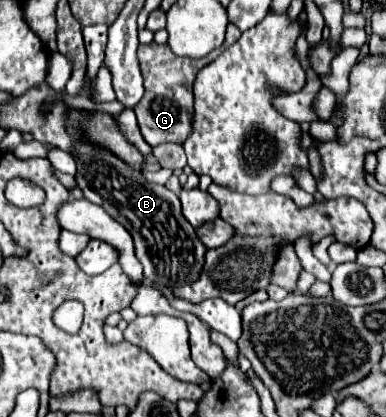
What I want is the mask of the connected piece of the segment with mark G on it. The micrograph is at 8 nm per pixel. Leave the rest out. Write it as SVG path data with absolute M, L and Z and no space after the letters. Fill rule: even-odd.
M228 24L224 46L212 50L206 58L200 58L200 60L176 56L176 54L172 54L172 50L168 46L160 46L156 42L138 48L138 62L140 62L140 70L144 76L146 92L144 92L142 100L134 106L134 112L138 116L140 132L150 146L160 146L166 142L182 144L188 138L188 134L192 132L192 110L194 110L192 84L194 84L196 72L204 64L210 64L216 56L220 56L220 50L224 52L228 46L232 46L240 38L240 34L242 32L234 24Z

